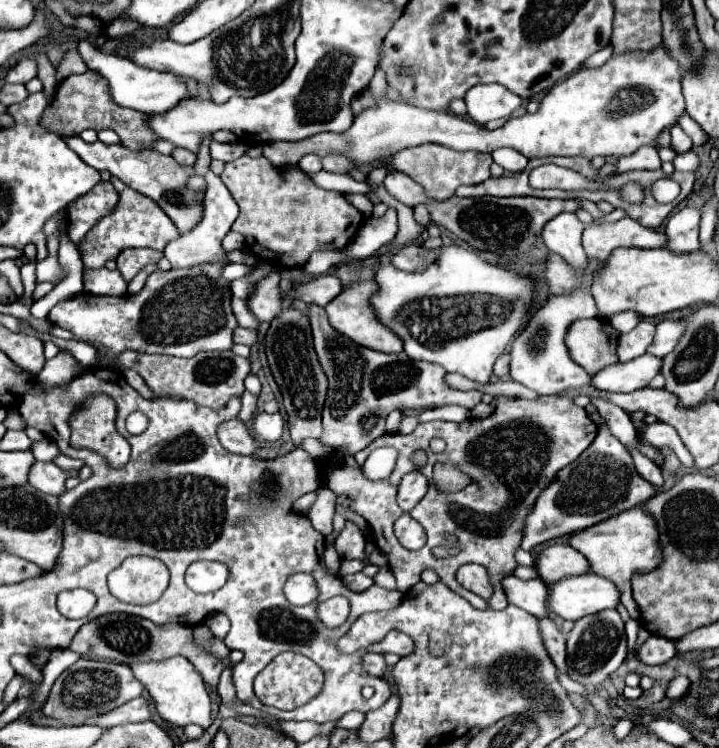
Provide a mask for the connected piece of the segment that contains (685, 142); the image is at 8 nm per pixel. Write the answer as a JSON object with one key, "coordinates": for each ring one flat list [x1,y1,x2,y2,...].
{"coordinates":[[675,124,675,126,671,128,671,138,673,138,673,148,675,148,679,154,683,154,683,152,687,152,687,150,691,148,691,138,681,130,679,124]]}

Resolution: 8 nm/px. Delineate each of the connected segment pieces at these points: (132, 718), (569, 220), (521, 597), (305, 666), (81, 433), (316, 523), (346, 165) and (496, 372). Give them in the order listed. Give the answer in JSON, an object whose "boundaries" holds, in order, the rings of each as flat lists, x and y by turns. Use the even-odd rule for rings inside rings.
{"boundaries":[[[137,698,137,700,131,700,107,714,99,714,99,716,93,716,89,720,85,720,85,724,89,726,101,726,101,728,109,728,109,726,117,726,117,724,123,724,123,722,141,722,141,720,149,720,151,712,149,712,149,706,145,702,145,698]],[[561,214,545,224,541,236,545,246,559,254,571,268,577,272,585,272,589,260,581,246,581,232,585,224,575,214]],[[507,576,503,580,503,590,509,604,519,606,533,616,547,616,547,586,543,580,519,580]],[[295,652,279,654,255,678,255,694,261,700,261,704,273,706,279,710,295,710,295,708,307,704,309,700,313,700,317,696,317,692,321,692,321,688,323,688,321,668,317,668,317,664,313,664,313,660,309,660,301,654,295,654]],[[93,396,87,400,85,408,81,408,71,420,71,444,73,448,87,448,91,452,101,454,111,468,121,468,129,460,129,444,115,430,115,404,107,396]],[[319,486,317,488,317,500,313,502,307,516,309,516,311,524,313,524,313,528,317,532,321,532,323,536,331,534,335,502,337,502,337,494,333,490,329,490,329,486]],[[331,154,322,159,322,166,329,172,345,174,353,166,353,162,351,162,351,158,347,158,343,154]],[[503,354,497,362,495,362,495,366,493,366,493,376,497,378,497,380,509,380,509,354]]]}

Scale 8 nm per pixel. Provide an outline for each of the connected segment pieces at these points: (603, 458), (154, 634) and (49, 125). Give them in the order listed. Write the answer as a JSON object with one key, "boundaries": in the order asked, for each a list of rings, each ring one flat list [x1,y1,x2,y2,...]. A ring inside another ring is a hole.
{"boundaries":[[[590,403,586,411,599,425,597,438,573,464,561,468,555,480,539,494,533,510,525,518,521,540,523,550,533,550,547,540,575,534,625,510,643,506,651,496,657,494,657,488,635,472,631,454,625,450,625,446,615,436,609,436,609,430,596,407]],[[105,614,95,620,89,620,79,628,75,634,71,646,73,652,81,654,83,658,103,658,111,662,121,662,121,664,131,664,131,662,151,662,151,660,163,660,175,654,181,654,191,660,191,664,197,668,197,672,205,678,205,682,211,684,213,690,217,690,217,680,219,674,223,672,223,664,193,644,191,638,191,628,183,624,153,624,147,618,133,616,133,614]],[[95,72,73,74,65,78,57,86,55,104,47,108,43,114,43,124,47,130,57,132,59,136,77,136,87,128,93,128,93,130,111,128,119,134,121,144,125,144,131,150,149,148,149,144,157,140,157,136,153,136,149,128,145,128,145,114,113,104,113,100,109,100,109,92,105,92,105,80,101,80,101,76,97,76]]]}

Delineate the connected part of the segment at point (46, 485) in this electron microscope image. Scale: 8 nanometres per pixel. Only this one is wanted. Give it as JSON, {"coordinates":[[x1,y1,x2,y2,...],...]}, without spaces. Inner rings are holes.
{"coordinates":[[33,462,29,470,29,484,45,494,59,496,65,492,65,480,69,476,77,476,75,470,61,470,53,462]]}

